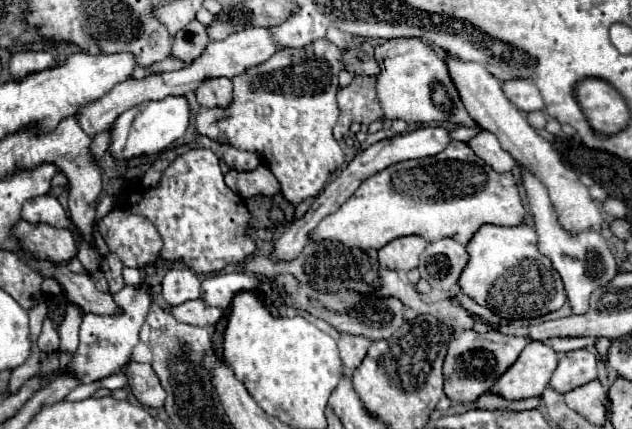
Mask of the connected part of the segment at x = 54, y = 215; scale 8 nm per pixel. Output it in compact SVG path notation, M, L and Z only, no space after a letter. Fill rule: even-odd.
M43 195L43 197L35 197L27 201L21 209L21 219L29 223L47 223L53 227L67 227L73 233L77 233L77 229L73 227L71 219L65 215L59 201L51 195Z

